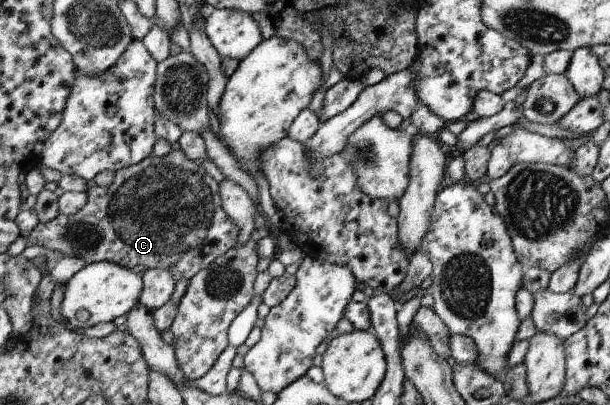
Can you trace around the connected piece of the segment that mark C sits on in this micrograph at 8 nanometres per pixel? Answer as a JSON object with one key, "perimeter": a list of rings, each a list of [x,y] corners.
{"perimeter":[[[182,150],[171,151],[163,157],[158,157],[153,154],[149,155],[143,164],[136,164],[131,168],[123,168],[123,172],[114,173],[115,182],[111,186],[102,187],[95,185],[88,188],[86,193],[87,200],[85,206],[72,215],[64,215],[60,213],[56,218],[47,223],[39,223],[29,234],[26,235],[28,246],[30,244],[41,245],[41,248],[49,248],[49,250],[57,250],[58,253],[67,256],[81,257],[87,265],[96,263],[97,261],[109,261],[119,266],[132,269],[138,274],[142,274],[150,269],[165,269],[171,272],[176,282],[185,278],[192,280],[195,273],[202,271],[213,264],[214,260],[225,254],[229,249],[237,245],[237,236],[239,236],[239,227],[231,220],[231,217],[223,210],[222,200],[220,197],[220,184],[213,179],[201,163],[190,161]]]}

